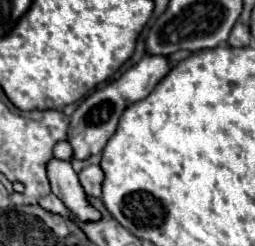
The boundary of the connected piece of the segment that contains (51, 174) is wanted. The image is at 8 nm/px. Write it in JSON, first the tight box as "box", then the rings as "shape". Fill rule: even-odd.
{"box":[48,159,102,223],"shape":[[[52,159],[48,163],[48,179],[52,185],[52,193],[66,205],[76,223],[102,219],[102,213],[96,207],[92,207],[88,197],[84,195],[84,189],[70,161]]]}

